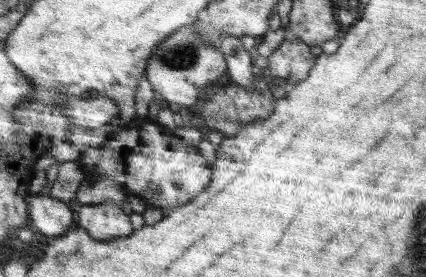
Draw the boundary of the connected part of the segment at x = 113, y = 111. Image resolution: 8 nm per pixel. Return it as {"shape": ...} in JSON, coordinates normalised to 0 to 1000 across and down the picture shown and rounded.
{"shape":[[[232,343],[230,354],[185,357],[167,354],[134,368],[134,394],[157,415],[157,430],[176,455],[221,466],[256,444],[265,419],[282,412],[270,357]]]}

